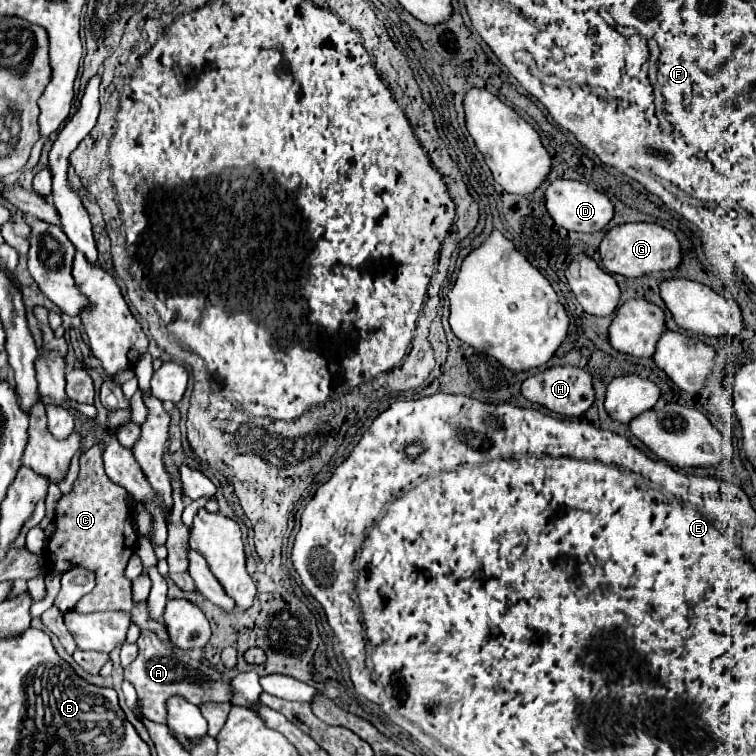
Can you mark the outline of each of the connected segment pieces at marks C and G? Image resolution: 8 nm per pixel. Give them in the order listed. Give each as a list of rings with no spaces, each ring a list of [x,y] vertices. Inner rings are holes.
[[[98,442],[90,450],[80,456],[80,474],[74,482],[74,490],[56,506],[56,534],[48,542],[46,562],[50,572],[54,570],[68,570],[72,566],[88,568],[96,574],[96,586],[86,598],[76,604],[78,612],[100,612],[100,610],[128,610],[132,612],[132,620],[142,630],[160,632],[164,630],[162,622],[154,622],[148,616],[146,602],[134,604],[132,602],[132,582],[124,580],[124,564],[134,554],[134,544],[138,540],[136,530],[132,526],[130,508],[126,504],[128,492],[108,480],[102,462],[104,444]]]
[[[632,222],[612,228],[600,244],[600,256],[604,266],[612,274],[620,274],[626,278],[642,278],[652,272],[668,272],[680,268],[682,264],[682,248],[678,238],[658,224],[646,222]]]

